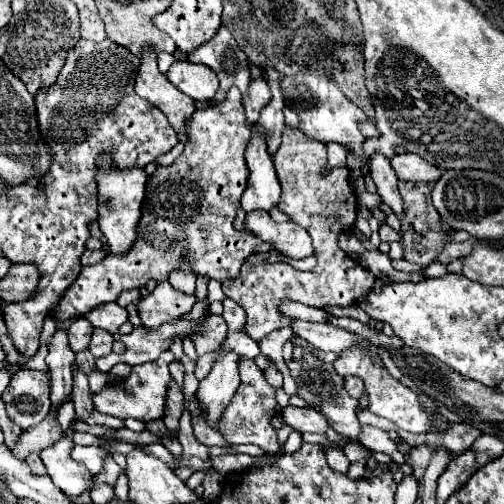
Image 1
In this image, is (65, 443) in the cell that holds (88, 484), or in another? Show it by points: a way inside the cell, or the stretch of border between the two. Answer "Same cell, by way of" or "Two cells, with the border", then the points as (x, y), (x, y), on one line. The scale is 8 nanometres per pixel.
Same cell, by way of (71, 480)

